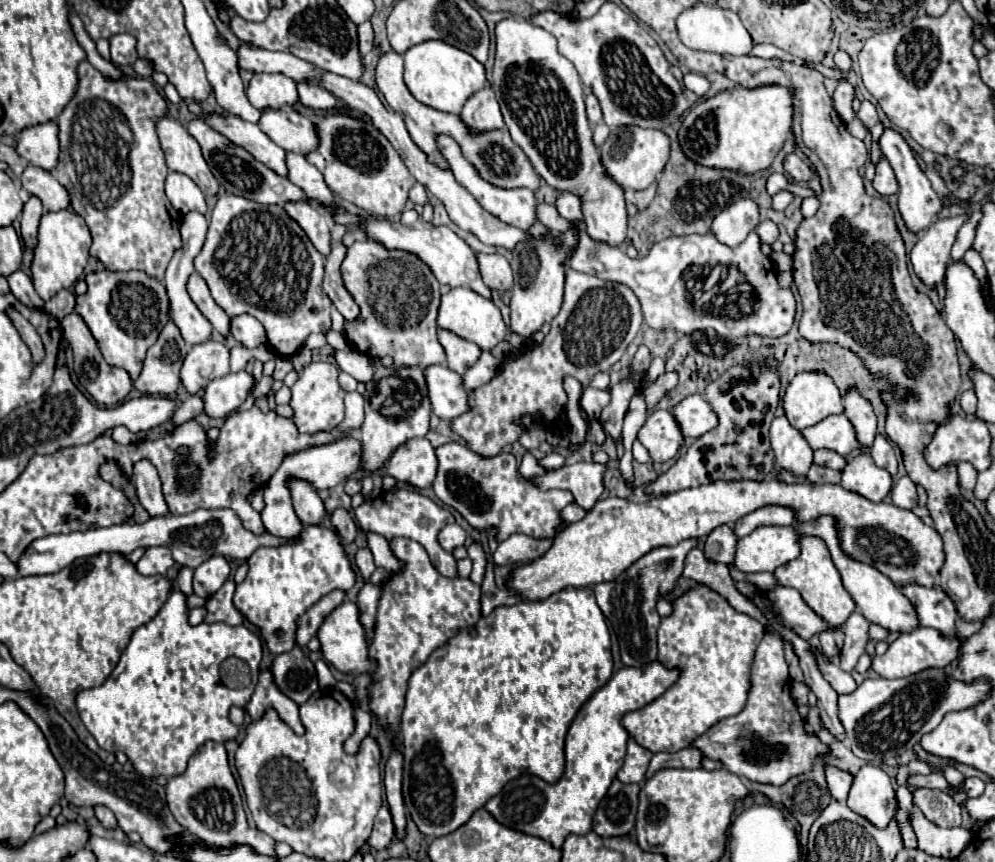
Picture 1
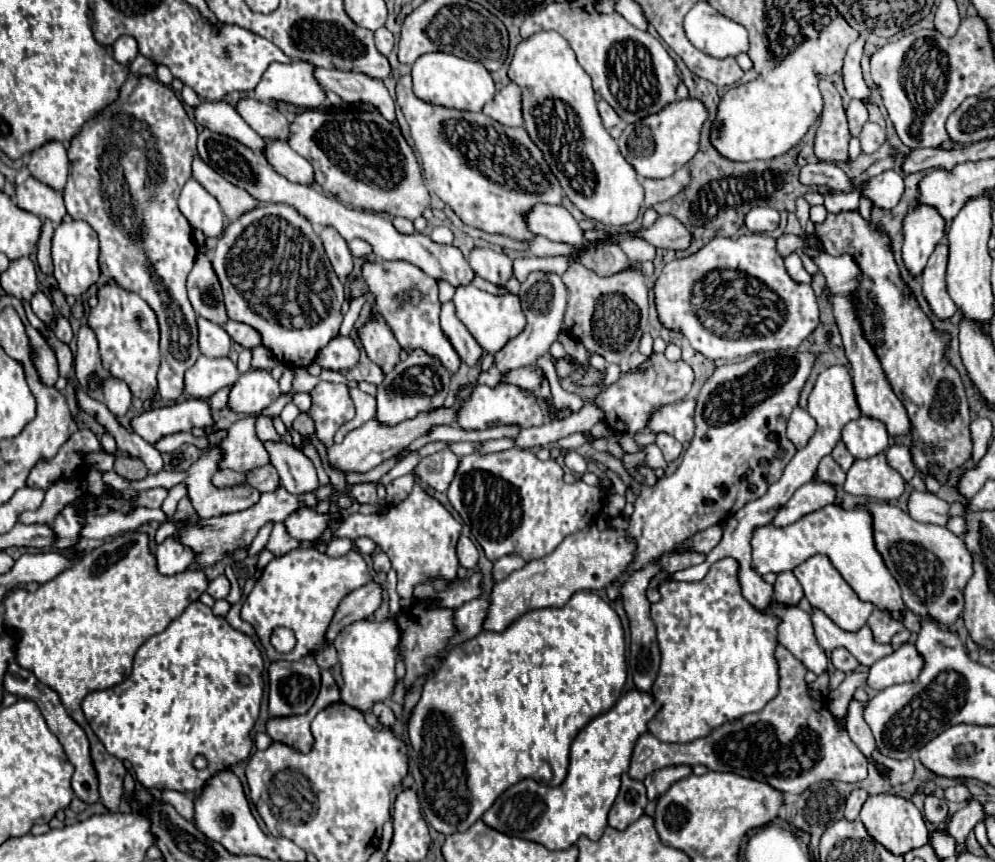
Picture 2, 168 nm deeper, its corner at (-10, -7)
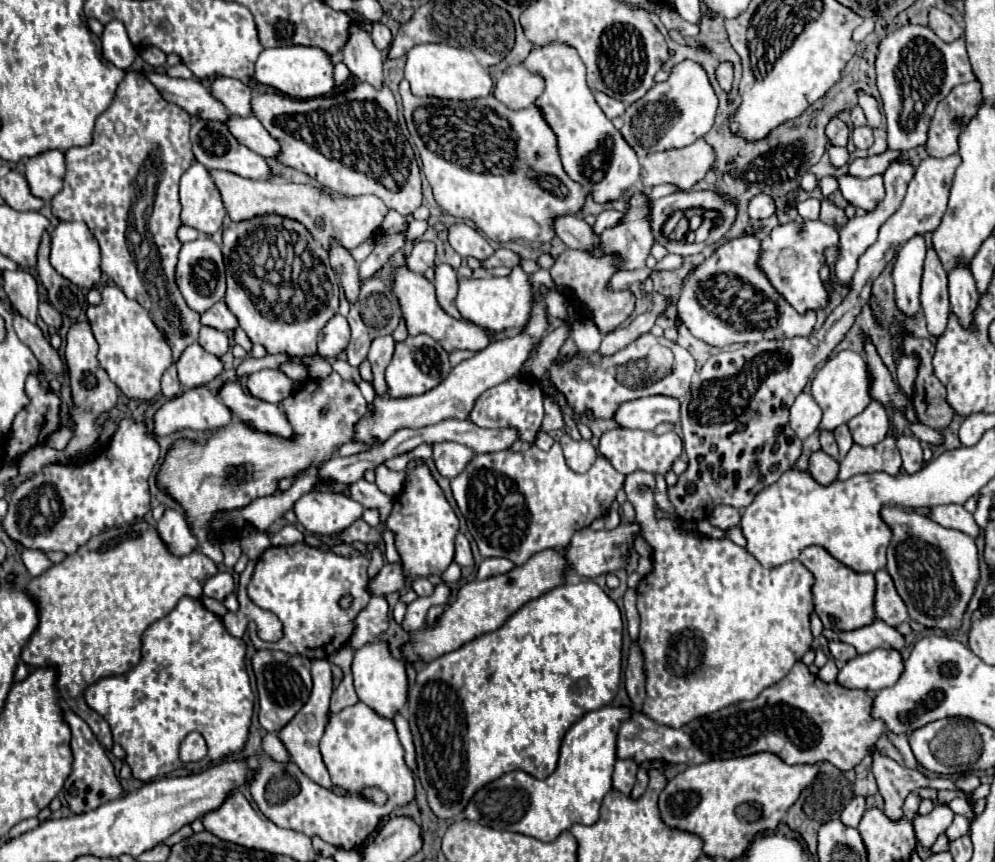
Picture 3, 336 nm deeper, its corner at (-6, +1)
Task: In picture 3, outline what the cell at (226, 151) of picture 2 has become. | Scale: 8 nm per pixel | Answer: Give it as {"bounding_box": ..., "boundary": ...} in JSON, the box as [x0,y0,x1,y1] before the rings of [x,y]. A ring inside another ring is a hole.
{"bounding_box":[191,121,275,179],"boundary":[[[197,121],[191,127],[191,143],[193,143],[195,159],[199,163],[203,163],[207,169],[231,171],[231,173],[247,177],[247,179],[271,179],[271,177],[275,177],[271,167],[267,165],[267,161],[261,155],[257,155],[251,149],[247,149],[245,145],[241,145],[231,135],[231,131],[227,129],[225,123],[219,123],[219,121]]]}

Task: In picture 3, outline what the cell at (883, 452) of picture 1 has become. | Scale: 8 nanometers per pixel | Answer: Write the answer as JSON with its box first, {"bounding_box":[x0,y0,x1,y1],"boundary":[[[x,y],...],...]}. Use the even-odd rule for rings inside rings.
{"bounding_box":[897,435,923,473],"boundary":[[[901,435],[897,439],[897,449],[903,457],[903,469],[907,473],[917,473],[923,467],[923,451],[921,451],[919,439],[909,437],[909,435]]]}

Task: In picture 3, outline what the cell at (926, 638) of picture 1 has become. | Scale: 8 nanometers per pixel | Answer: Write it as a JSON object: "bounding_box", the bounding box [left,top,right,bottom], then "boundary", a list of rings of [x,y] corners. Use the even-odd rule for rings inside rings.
{"bounding_box":[837,649,903,691],"boundary":[[[877,649],[851,659],[837,677],[847,689],[871,689],[879,691],[891,687],[903,675],[903,655],[897,649]]]}

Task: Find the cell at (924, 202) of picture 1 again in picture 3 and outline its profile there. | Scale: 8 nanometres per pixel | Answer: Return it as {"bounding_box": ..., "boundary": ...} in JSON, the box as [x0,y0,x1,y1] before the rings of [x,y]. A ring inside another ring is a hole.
{"bounding_box":[893,235,927,315],"boundary":[[[915,235],[901,245],[895,257],[895,265],[893,265],[895,297],[897,297],[897,307],[905,315],[915,315],[921,309],[919,285],[921,285],[925,251],[927,247],[923,235]]]}

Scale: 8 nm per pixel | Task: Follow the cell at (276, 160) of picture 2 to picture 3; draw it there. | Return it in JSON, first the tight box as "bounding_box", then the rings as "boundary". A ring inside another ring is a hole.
{"bounding_box":[227,117,281,157],"boundary":[[[231,117],[227,121],[227,127],[229,131],[233,131],[233,135],[237,135],[239,143],[245,143],[245,147],[249,147],[261,157],[277,157],[281,151],[279,141],[271,137],[269,131],[265,131],[265,127],[257,117],[249,117],[249,119]]]}

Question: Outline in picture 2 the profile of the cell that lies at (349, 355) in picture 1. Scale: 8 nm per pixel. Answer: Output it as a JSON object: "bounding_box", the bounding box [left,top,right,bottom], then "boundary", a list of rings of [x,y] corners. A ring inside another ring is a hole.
{"bounding_box":[319,335,359,371],"boundary":[[[335,335],[321,351],[319,351],[319,367],[331,371],[347,371],[359,363],[359,347],[351,337]]]}

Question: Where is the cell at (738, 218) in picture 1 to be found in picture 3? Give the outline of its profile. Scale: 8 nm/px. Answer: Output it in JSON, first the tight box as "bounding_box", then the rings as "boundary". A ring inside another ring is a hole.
{"bounding_box":[747,195,775,219],"boundary":[[[757,195],[749,201],[747,211],[751,219],[769,219],[775,213],[775,201],[769,195]]]}

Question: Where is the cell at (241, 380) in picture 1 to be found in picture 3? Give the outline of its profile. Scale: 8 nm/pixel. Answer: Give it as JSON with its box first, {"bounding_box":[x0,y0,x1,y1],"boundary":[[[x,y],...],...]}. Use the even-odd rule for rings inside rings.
{"bounding_box":[247,369,293,403],"boundary":[[[261,369],[247,377],[249,393],[255,399],[261,399],[267,403],[279,403],[285,397],[289,397],[293,393],[291,385],[293,385],[293,381],[277,369]]]}

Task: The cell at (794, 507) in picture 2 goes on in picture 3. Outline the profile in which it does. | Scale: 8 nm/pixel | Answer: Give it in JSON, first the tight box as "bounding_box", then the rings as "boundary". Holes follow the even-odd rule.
{"bounding_box":[809,451,839,487],"boundary":[[[817,451],[811,455],[809,459],[809,475],[823,487],[831,485],[837,479],[837,471],[839,471],[839,463],[835,459],[829,459],[829,455],[825,455],[823,451]]]}

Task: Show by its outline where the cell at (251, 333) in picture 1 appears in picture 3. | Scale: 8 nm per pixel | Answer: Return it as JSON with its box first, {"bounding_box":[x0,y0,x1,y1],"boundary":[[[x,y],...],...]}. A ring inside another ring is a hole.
{"bounding_box":[201,301,239,331],"boundary":[[[223,301],[215,303],[209,311],[205,311],[201,315],[201,323],[219,331],[235,331],[239,327],[237,317],[229,311],[229,307]]]}

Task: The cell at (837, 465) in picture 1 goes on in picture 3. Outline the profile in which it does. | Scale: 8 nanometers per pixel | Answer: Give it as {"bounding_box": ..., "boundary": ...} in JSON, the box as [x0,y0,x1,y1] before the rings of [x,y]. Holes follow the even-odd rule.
{"bounding_box":[835,425,853,457],"boundary":[[[841,425],[841,427],[835,429],[835,441],[837,441],[837,445],[839,445],[839,455],[845,457],[845,455],[849,453],[849,449],[853,447],[853,439],[851,439],[851,435],[849,435],[847,425]]]}

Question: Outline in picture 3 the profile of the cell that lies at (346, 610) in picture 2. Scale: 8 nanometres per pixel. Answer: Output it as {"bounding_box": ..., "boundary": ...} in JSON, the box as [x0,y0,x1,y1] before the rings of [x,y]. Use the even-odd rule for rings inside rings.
{"bounding_box":[367,563,405,597],"boundary":[[[385,563],[385,567],[373,579],[367,581],[367,593],[377,597],[387,597],[389,593],[401,591],[403,585],[405,585],[405,579],[401,575],[401,565]]]}

